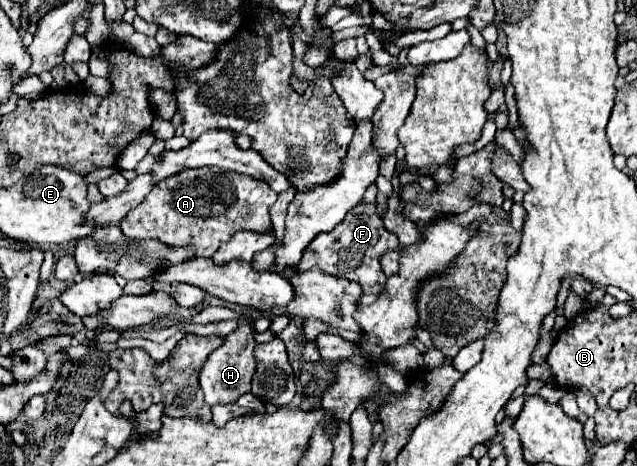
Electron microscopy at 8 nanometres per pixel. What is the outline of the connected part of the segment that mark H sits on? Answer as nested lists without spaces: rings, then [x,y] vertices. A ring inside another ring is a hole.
[[[240,316],[238,318],[238,328],[226,336],[224,344],[214,350],[206,362],[206,366],[200,370],[200,386],[204,390],[206,404],[216,406],[216,404],[230,404],[236,402],[242,394],[250,392],[252,388],[252,378],[256,374],[256,358],[254,358],[254,320],[250,316]]]

